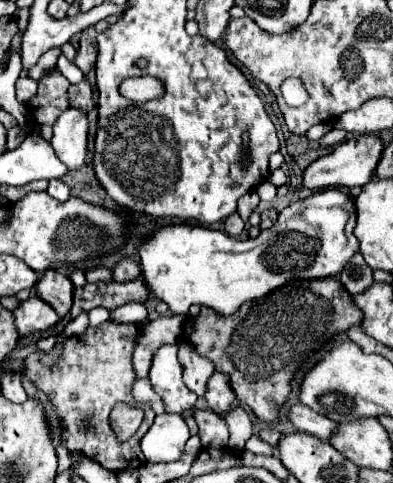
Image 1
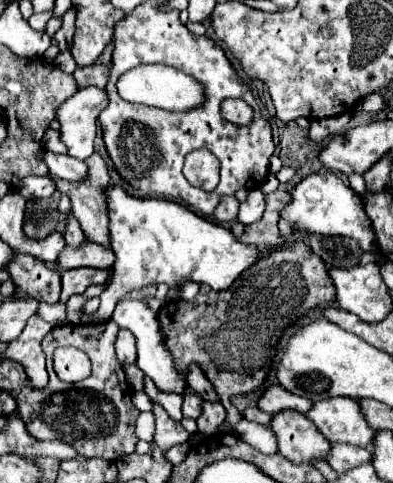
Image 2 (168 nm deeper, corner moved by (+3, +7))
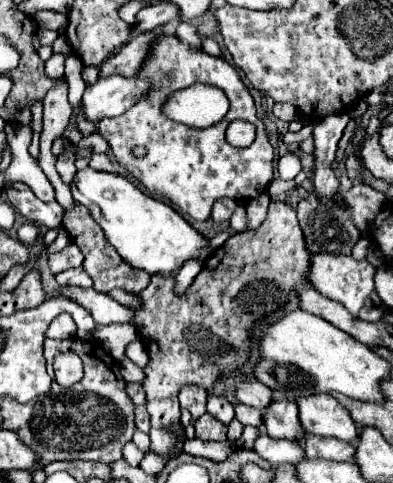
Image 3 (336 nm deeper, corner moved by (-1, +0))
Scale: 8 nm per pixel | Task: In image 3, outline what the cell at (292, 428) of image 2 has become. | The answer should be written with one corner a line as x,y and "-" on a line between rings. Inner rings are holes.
276,400
264,412
264,426
272,438
286,438
298,442
306,436
304,428
300,428
298,406
290,400

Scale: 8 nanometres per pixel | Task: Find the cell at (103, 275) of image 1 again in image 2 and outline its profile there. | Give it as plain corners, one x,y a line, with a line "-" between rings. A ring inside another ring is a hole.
70,211
67,217
65,242
72,247
79,247
84,239
86,239
85,234
78,220
74,217
72,211

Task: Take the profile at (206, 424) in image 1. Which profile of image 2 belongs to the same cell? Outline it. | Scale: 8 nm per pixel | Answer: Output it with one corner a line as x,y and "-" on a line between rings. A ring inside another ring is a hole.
184,393
184,403
182,403
182,413
184,417
192,417
196,419
200,415
202,409
202,399
196,393

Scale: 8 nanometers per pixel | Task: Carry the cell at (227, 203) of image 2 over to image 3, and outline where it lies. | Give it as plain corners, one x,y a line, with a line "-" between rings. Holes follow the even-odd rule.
220,198
220,200
216,200
216,204
214,204
214,208
212,208
212,220
218,222
218,224
228,222
236,208
238,208
238,202
236,202
236,200

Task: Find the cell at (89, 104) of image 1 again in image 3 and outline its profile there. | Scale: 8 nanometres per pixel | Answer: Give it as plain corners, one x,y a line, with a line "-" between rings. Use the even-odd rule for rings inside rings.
144,32
144,34
136,36
136,38
132,38
128,44
124,44
124,48
120,48
120,52
110,56
100,66
100,78
114,76
114,74
134,76
140,70
140,64
144,62
152,40
154,40
152,32

